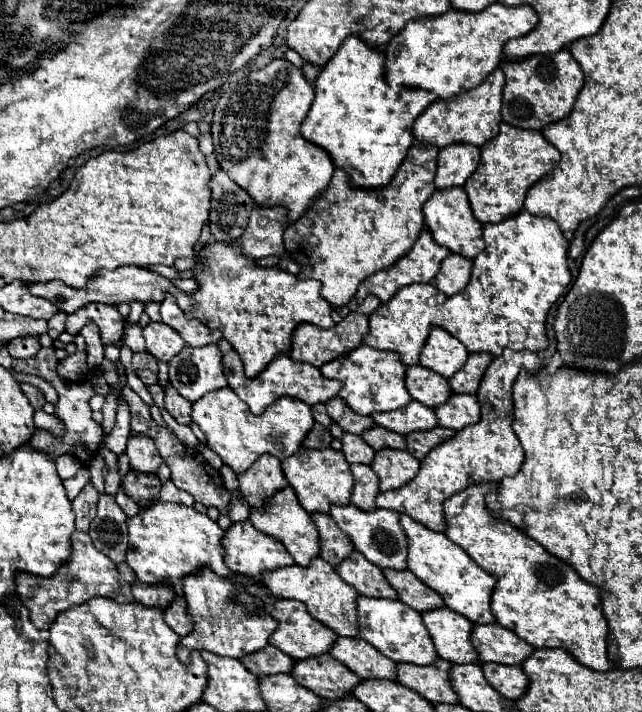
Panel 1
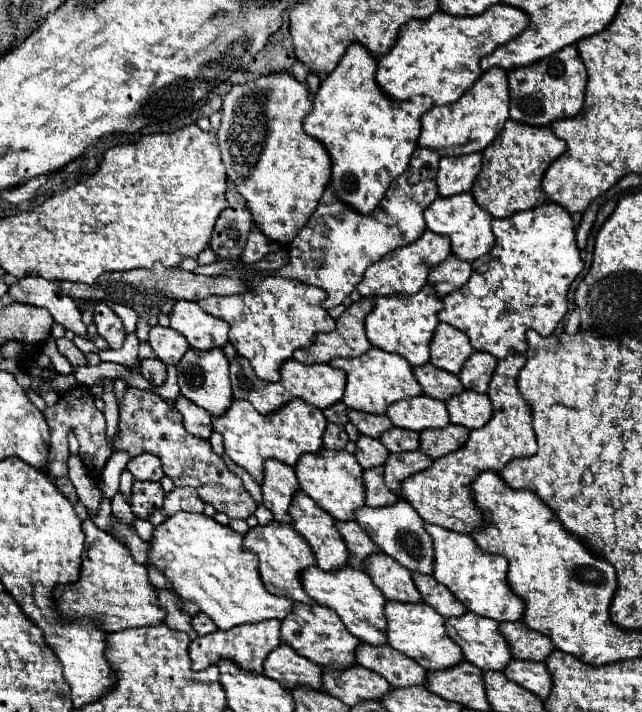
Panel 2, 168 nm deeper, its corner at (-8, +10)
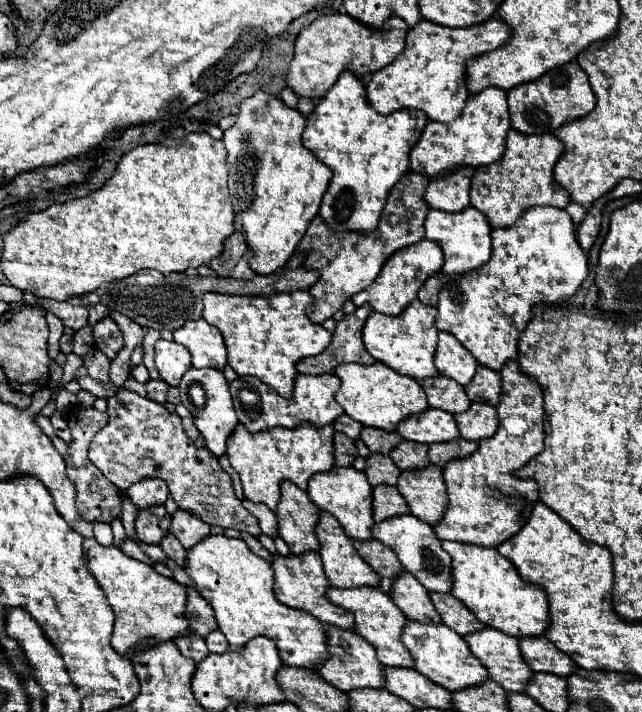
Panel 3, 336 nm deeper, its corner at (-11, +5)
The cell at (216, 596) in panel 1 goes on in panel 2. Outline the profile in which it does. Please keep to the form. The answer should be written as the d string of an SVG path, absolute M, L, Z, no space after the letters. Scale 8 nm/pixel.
M266 620L260 624L244 624L244 626L236 626L232 630L216 630L212 634L198 636L190 642L188 652L190 652L190 660L192 660L194 670L208 668L212 664L218 664L220 658L228 658L228 660L236 660L236 664L240 664L242 668L248 668L252 672L262 672L264 658L280 642L282 642L280 640L280 622L278 620Z

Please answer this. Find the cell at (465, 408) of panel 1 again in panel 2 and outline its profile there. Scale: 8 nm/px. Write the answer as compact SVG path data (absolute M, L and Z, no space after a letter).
M464 390L446 402L450 422L466 428L482 428L492 416L492 404L486 394Z

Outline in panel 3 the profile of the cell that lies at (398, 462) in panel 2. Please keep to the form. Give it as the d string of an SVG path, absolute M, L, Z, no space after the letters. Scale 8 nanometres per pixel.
M427 465L419 471L401 473L397 489L409 503L409 509L415 517L429 525L439 523L443 511L447 509L447 491L441 467Z

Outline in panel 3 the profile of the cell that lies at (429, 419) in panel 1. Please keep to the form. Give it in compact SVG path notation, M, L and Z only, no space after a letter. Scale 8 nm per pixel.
M427 409L423 415L413 415L411 419L405 419L399 423L397 433L415 443L445 443L459 437L457 423L451 413L441 409Z

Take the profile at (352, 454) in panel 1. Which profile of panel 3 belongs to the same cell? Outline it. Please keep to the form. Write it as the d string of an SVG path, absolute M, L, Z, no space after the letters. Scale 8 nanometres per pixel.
M373 453L367 459L365 475L367 475L371 487L375 487L375 485L393 485L395 487L401 471L399 471L399 467L395 467L391 457L383 457L383 455Z

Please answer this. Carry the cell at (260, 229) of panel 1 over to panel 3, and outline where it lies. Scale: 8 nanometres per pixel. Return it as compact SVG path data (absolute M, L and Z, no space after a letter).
M247 251L247 255L235 265L235 269L231 271L229 277L233 277L233 279L253 279L257 273L251 271L251 267L249 267L249 259L251 259L251 253Z

